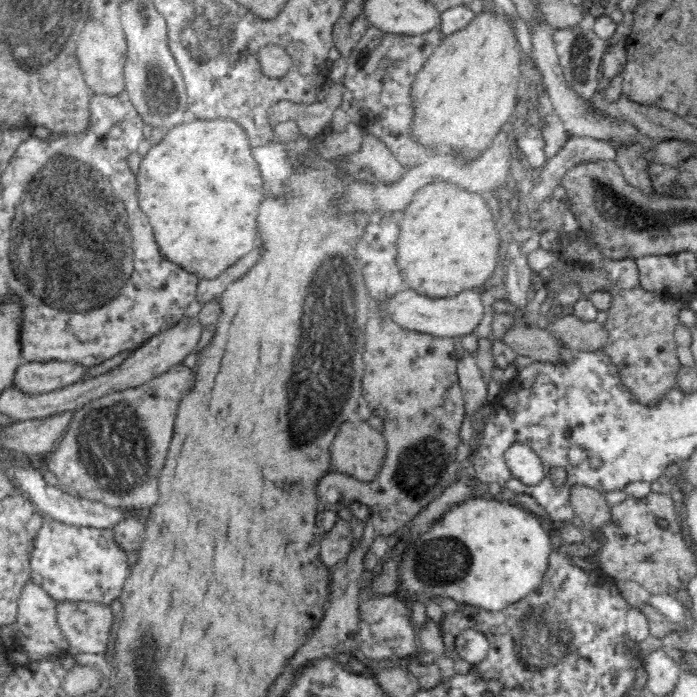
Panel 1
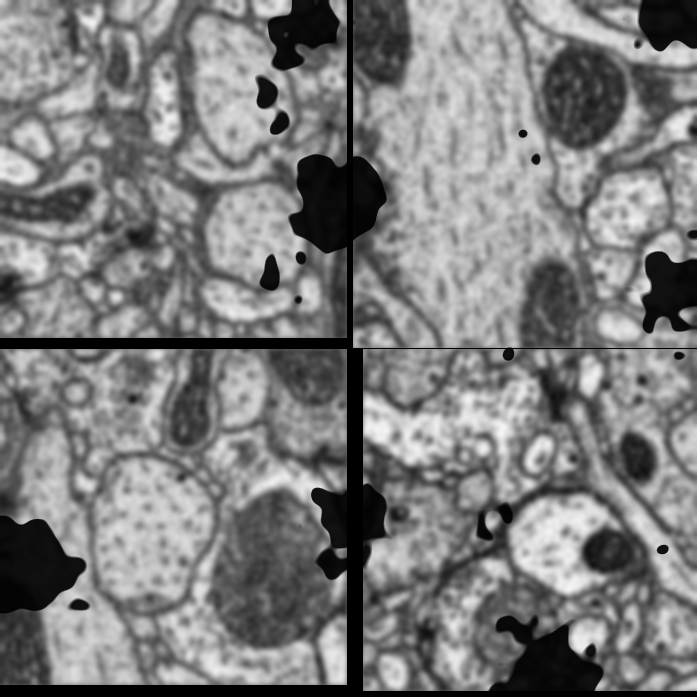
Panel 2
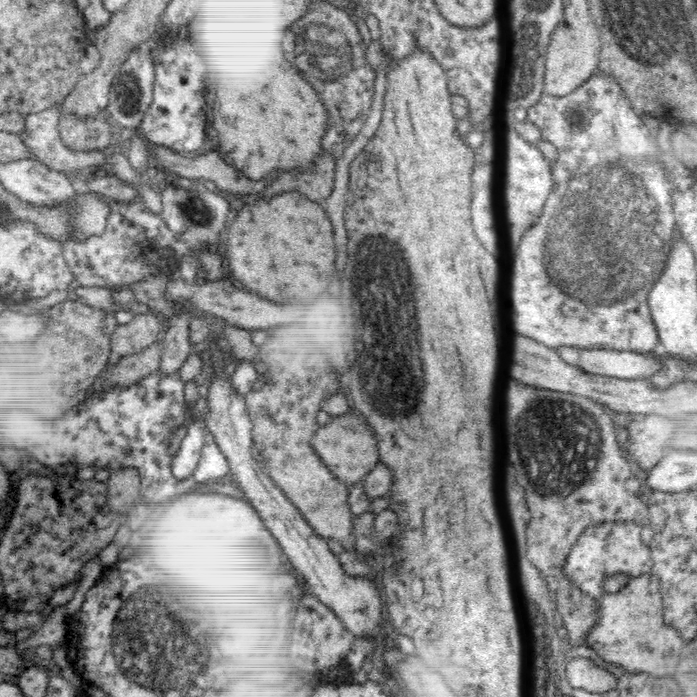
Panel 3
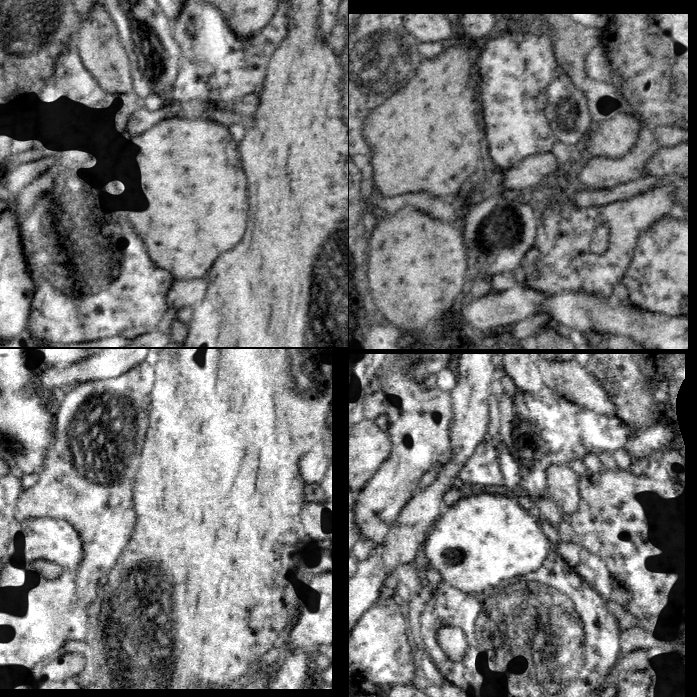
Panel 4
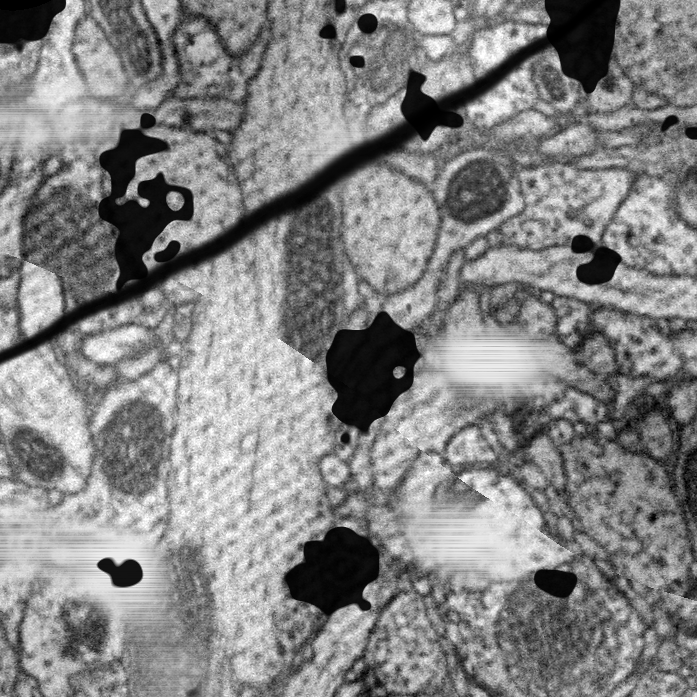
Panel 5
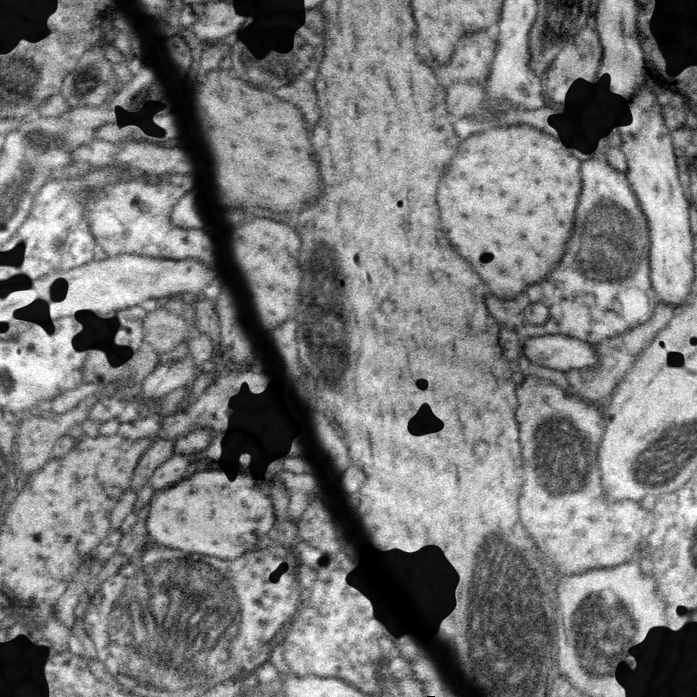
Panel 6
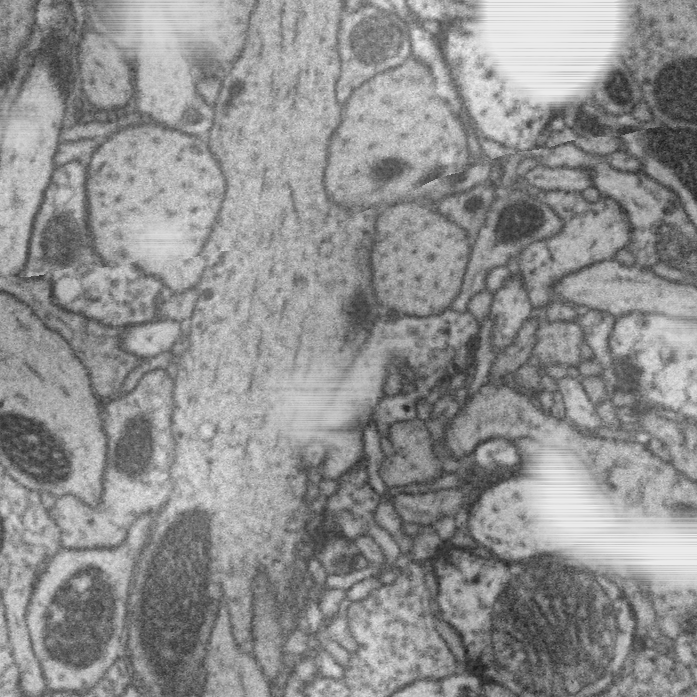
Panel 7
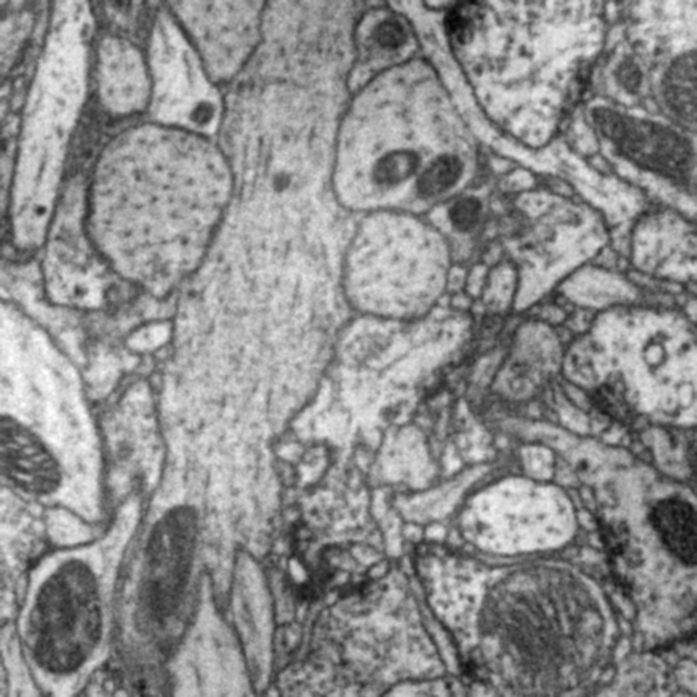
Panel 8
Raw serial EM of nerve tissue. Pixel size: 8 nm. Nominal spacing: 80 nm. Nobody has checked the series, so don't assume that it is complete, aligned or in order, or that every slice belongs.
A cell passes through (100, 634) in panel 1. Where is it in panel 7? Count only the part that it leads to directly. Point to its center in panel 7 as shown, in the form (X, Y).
(141, 450)

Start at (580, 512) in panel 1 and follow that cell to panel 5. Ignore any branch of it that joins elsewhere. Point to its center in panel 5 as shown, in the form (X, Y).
(540, 449)

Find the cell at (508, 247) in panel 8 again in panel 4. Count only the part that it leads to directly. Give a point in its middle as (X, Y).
(562, 260)

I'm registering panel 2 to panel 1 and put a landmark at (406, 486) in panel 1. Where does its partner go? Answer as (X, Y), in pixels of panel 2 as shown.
(653, 479)

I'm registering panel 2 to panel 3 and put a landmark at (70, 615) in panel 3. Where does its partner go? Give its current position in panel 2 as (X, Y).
(426, 608)

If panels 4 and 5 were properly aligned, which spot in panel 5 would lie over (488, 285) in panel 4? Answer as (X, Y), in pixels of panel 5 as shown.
(470, 245)

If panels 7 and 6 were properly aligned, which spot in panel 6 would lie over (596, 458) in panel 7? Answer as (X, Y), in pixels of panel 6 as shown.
(132, 452)

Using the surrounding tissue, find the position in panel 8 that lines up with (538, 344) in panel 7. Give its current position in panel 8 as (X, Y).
(525, 347)

